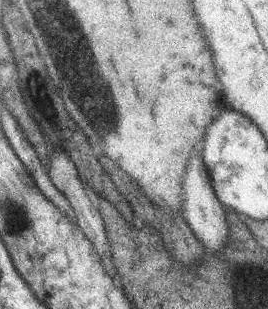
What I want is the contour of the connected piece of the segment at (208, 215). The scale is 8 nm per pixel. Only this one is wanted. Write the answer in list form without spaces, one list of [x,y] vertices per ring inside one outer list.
[[[200,147],[195,148],[193,156],[187,163],[186,175],[183,183],[183,196],[185,199],[185,211],[183,218],[188,222],[190,229],[196,234],[196,237],[202,242],[202,245],[210,251],[223,249],[229,234],[229,223],[227,222],[227,211],[222,202],[216,197],[212,180],[207,167],[202,163],[203,159]]]

